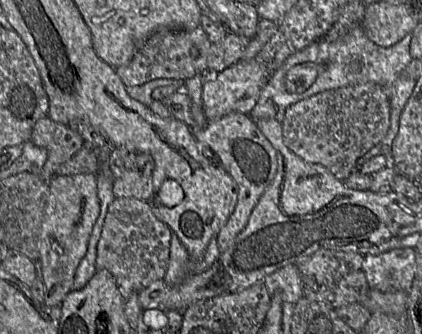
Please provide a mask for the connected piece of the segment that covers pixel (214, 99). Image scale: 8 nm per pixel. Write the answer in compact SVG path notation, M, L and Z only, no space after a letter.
M256 59L239 60L219 73L208 73L203 84L203 112L208 121L216 121L231 113L248 115L270 79L266 68Z

